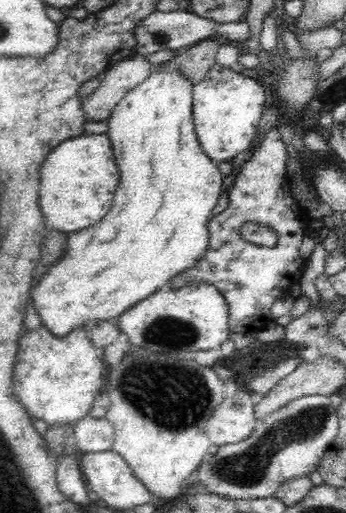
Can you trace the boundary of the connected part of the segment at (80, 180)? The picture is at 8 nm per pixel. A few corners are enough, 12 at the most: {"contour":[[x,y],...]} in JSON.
{"contour":[[107,133],[59,143],[40,169],[47,228],[70,234],[111,209]]}

